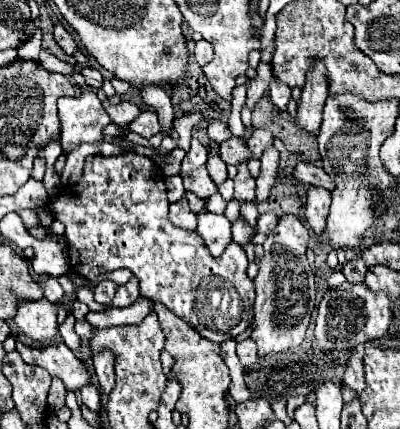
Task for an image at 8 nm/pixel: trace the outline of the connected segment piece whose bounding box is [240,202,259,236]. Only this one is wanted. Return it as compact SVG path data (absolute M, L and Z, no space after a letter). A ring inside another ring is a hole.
M245 202L245 204L241 204L240 206L240 214L243 219L253 227L254 232L251 236L254 236L257 233L256 224L259 216L257 206L255 206L255 204L247 204L247 202Z

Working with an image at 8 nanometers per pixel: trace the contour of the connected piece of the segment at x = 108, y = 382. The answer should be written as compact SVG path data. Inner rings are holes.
M101 350L97 356L93 356L93 366L95 366L101 394L109 394L111 388L115 386L115 374L113 374L115 358L113 358L113 354L109 350Z

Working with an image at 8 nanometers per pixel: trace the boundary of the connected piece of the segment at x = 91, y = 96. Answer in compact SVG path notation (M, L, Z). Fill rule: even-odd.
M83 92L81 96L59 98L57 102L61 118L61 136L69 136L69 146L89 142L103 142L103 128L111 122L103 110L95 92Z

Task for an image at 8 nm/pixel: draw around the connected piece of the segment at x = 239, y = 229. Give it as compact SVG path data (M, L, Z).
M239 218L239 222L233 224L233 240L243 246L249 242L249 234L251 234L251 226Z

